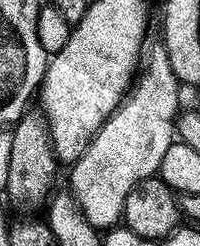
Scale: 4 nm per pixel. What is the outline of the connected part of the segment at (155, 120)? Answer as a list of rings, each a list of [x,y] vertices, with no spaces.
[[[158,45],[149,55],[150,52],[122,104],[104,121],[88,149],[84,149],[82,156],[69,168],[68,190],[78,203],[82,216],[95,229],[113,228],[121,220],[126,198],[136,185],[140,185],[140,181],[158,175],[160,161],[164,161],[164,153],[168,153],[176,139],[180,81],[166,56],[165,46]]]

